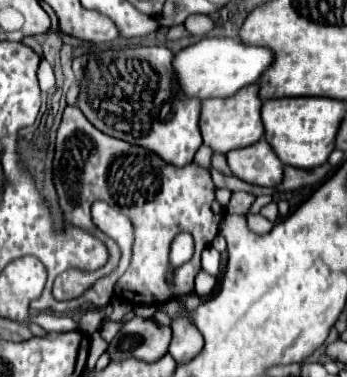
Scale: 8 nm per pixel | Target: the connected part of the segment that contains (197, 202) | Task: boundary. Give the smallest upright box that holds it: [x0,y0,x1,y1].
[53,107,225,305]

